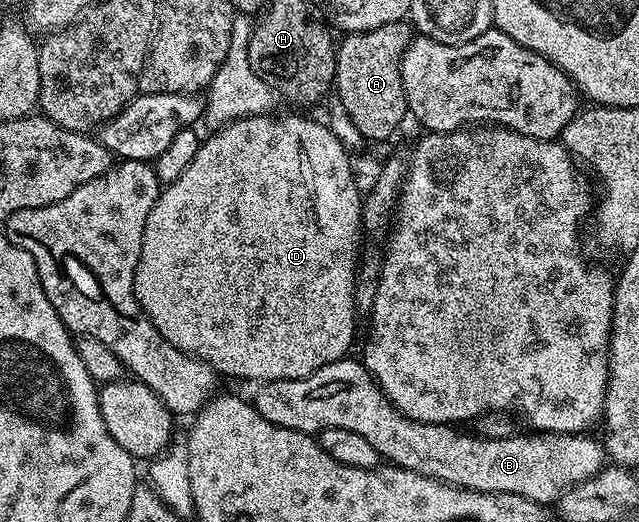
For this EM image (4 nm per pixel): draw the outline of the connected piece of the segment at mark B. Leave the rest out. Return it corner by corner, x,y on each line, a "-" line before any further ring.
342,359
340,361
333,361
330,365
324,365
319,371
315,371
310,377
303,379
291,379
290,381
267,381
260,386
261,389
254,397
251,397
251,403
259,411
259,415
263,415
263,419
267,419
267,423
275,423
279,427
287,427
291,431
299,431
300,433
308,433
310,435
320,435
327,427
343,427
347,431
355,431
355,435
363,435
363,439
367,439
367,443
371,443
371,447
375,447
375,451
379,454
388,464
398,465
407,471
415,471
419,475
427,475
433,477
437,481
442,481
448,485
458,485
460,489
470,489
471,491
511,491
511,495
523,495
532,501
538,501
540,505
548,506
550,503
556,502
562,495
564,495
572,485
583,483
587,479
591,479
601,469
606,468
607,454
603,448
602,442
593,438
593,435
586,435
584,433
541,433
540,435
533,435
537,437
520,437
514,435
509,438
491,439
480,438
472,435
470,432
460,433
460,428
454,427
452,424
448,425
432,425
426,421
413,421
407,415
399,412
391,402
383,395
383,391
377,386
376,381
370,373
365,370
364,364
360,360
349,361
350,359

